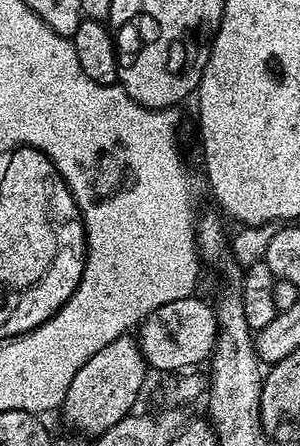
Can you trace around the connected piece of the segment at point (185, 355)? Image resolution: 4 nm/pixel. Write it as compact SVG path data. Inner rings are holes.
M194 295L175 299L175 303L159 307L141 322L139 344L150 370L176 374L178 371L192 370L192 365L197 365L200 361L208 362L212 358L217 342L217 317L213 314L213 305L200 301L199 297Z

